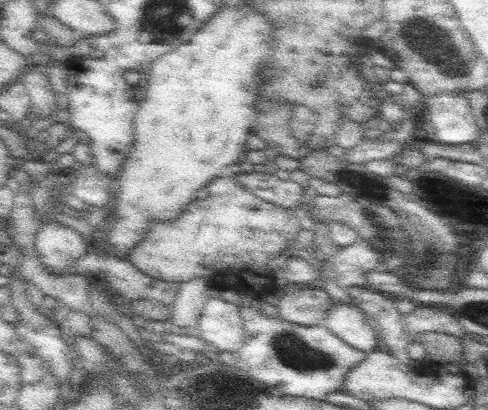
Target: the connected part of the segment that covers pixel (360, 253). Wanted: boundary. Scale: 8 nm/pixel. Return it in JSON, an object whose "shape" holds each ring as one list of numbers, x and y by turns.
{"shape":[[361,239,319,263,325,265,324,271,318,269,320,285,331,295,335,304,353,303,347,290,354,286,369,287,369,273,383,267,379,251,369,241]]}

